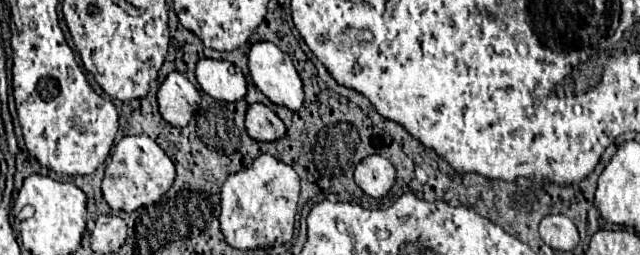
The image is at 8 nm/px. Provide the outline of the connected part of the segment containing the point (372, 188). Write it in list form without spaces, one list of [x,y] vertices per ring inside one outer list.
[[[367,156],[355,168],[355,182],[365,194],[383,198],[395,184],[395,168],[383,156]]]

